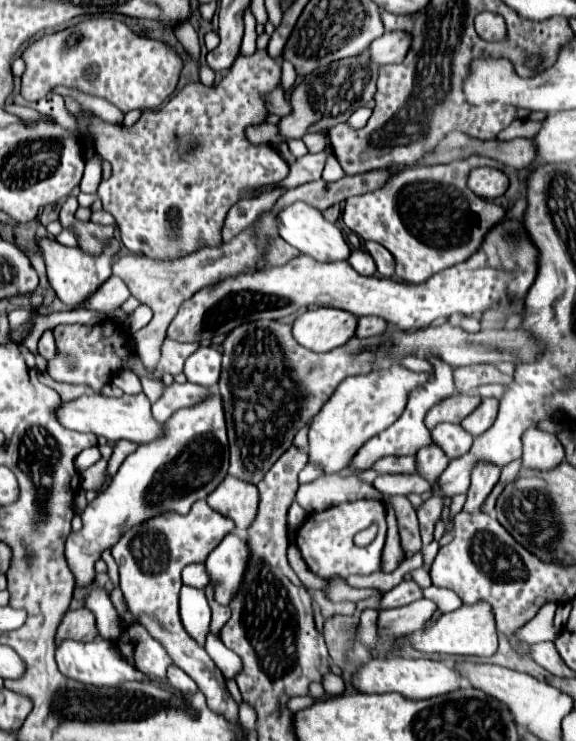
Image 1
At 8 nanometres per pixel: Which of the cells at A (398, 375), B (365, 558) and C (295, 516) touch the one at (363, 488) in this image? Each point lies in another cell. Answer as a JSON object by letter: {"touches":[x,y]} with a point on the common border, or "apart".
{"A":{"touches":[330,474]},"B":{"touches":[346,501]},"C":{"touches":[302,506]}}

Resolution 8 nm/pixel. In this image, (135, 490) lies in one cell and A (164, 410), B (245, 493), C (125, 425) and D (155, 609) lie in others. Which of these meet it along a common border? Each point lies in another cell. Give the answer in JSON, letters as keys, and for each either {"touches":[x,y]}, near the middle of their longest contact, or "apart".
{"A":{"touches":[188,406]},"B":{"touches":[216,486]},"C":{"touches":[157,439]},"D":{"touches":[155,515]}}

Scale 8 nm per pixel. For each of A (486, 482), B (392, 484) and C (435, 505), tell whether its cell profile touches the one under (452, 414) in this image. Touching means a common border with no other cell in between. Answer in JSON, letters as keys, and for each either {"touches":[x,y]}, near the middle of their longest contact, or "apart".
{"A":"apart","B":"apart","C":"apart"}

